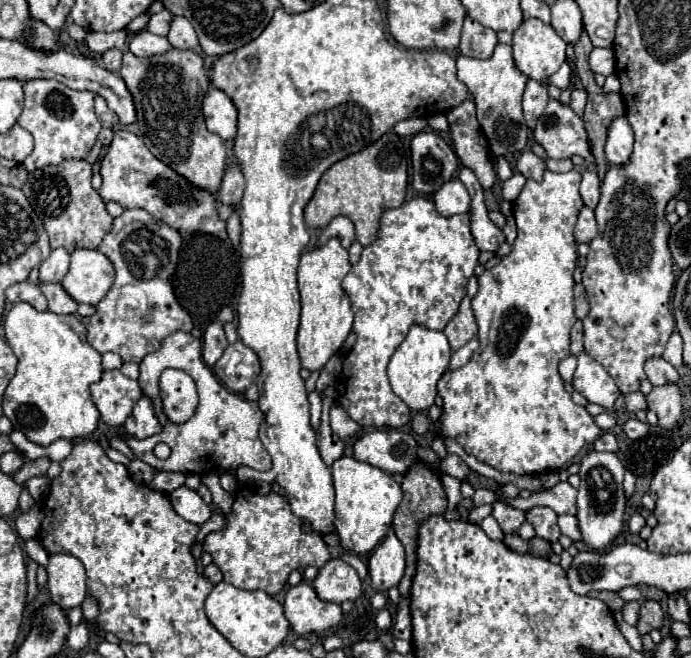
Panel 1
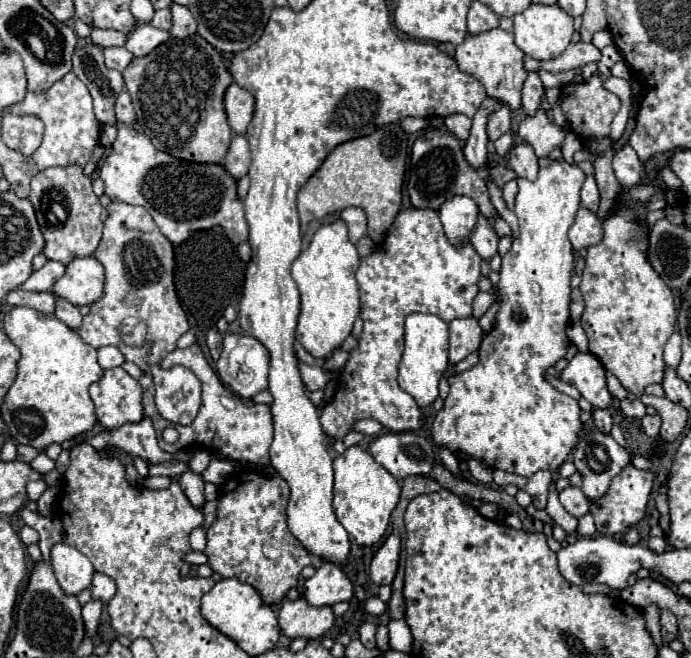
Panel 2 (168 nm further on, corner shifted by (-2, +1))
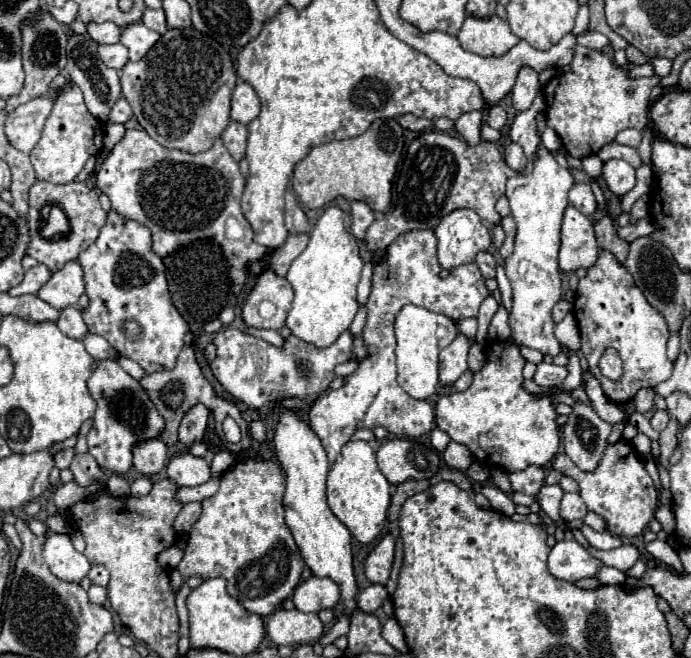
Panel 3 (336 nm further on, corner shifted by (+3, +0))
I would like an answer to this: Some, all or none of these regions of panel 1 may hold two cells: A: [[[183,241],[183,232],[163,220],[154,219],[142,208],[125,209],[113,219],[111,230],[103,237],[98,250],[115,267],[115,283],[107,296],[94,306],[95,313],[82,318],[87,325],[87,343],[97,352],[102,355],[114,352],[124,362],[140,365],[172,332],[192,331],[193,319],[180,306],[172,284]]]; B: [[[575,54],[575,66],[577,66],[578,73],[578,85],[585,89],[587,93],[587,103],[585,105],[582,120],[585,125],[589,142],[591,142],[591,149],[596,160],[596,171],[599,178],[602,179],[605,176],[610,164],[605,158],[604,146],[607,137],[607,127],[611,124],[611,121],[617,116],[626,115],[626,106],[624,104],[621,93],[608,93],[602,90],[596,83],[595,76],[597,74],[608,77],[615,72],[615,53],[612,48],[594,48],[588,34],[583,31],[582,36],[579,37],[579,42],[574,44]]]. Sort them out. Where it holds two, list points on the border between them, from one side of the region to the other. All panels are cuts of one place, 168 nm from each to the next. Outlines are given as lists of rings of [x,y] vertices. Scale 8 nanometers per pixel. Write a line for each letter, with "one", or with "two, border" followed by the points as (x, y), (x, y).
A: one
B: two, border (593, 47), (587, 57), (587, 62), (588, 66), (596, 74)

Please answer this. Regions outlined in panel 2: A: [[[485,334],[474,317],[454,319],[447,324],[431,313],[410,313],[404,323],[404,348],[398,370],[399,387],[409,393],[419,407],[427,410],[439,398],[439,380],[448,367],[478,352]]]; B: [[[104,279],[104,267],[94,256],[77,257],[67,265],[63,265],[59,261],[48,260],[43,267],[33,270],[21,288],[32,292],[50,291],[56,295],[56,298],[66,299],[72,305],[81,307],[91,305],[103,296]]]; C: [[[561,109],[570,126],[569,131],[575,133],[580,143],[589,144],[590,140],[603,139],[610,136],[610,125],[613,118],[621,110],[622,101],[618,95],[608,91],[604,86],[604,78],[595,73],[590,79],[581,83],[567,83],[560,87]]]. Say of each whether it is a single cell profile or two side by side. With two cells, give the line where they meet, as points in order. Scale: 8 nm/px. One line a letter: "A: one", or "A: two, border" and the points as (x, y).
A: two, border (448, 324), (447, 358), (450, 365)
B: two, border (66, 265), (64, 272), (50, 287), (50, 290)
C: one

